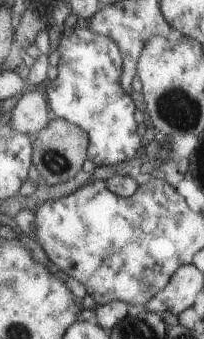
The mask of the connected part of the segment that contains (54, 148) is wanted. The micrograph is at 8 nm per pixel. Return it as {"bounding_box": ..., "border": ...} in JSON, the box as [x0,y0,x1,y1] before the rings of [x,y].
{"bounding_box":[34,117,90,185],"border":[[[57,117],[36,134],[34,143],[35,167],[49,185],[65,183],[79,173],[83,163],[88,159],[89,144],[90,139],[84,129],[64,118]]]}

